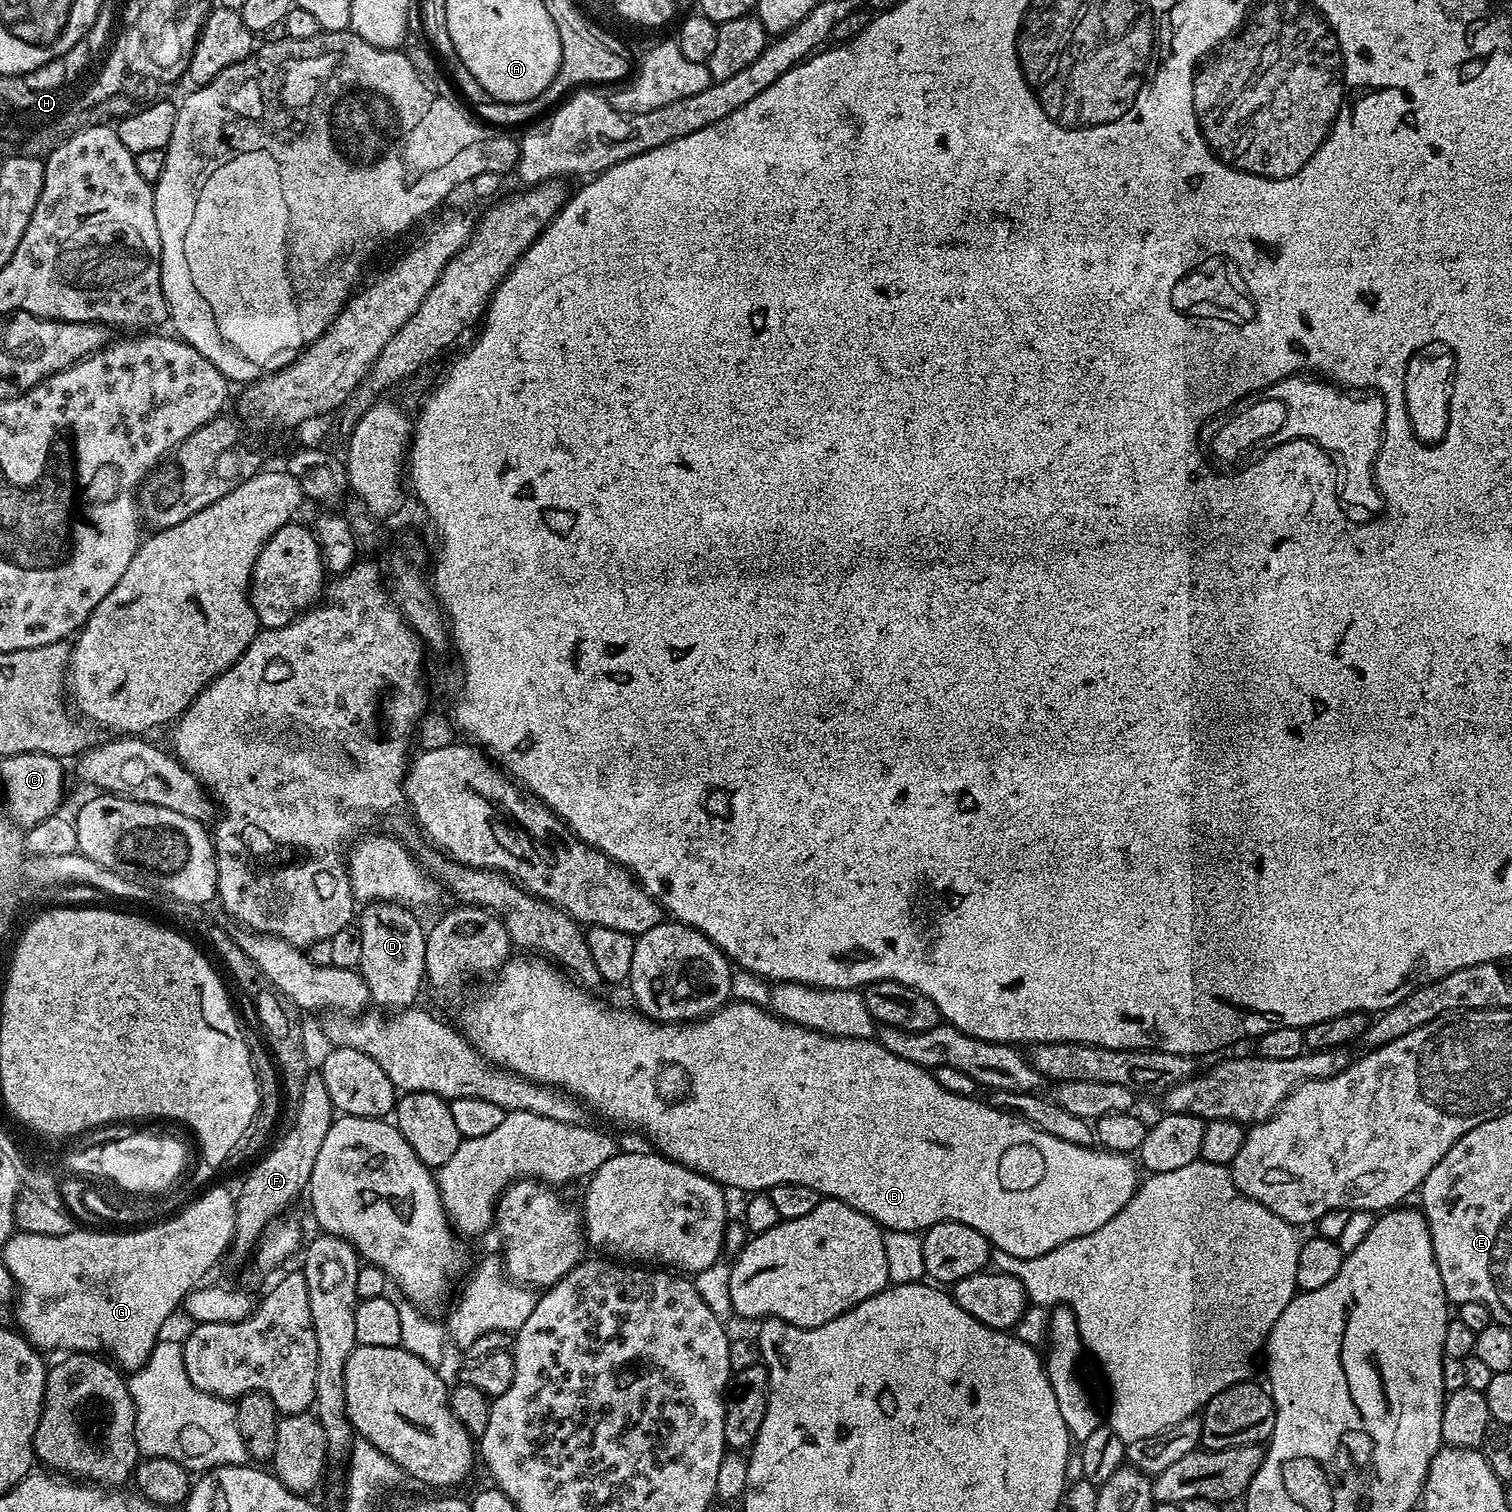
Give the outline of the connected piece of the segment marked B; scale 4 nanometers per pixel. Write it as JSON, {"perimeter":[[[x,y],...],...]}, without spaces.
{"perimeter":[[[536,954],[516,955],[504,961],[499,969],[500,977],[493,982],[492,989],[485,996],[478,997],[460,1016],[459,1027],[466,1033],[472,1047],[498,1068],[505,1068],[506,1071],[536,1084],[549,1084],[551,1088],[567,1092],[581,1105],[589,1109],[592,1107],[602,1119],[609,1120],[612,1124],[645,1132],[656,1143],[654,1148],[659,1155],[710,1178],[725,1189],[741,1188],[744,1194],[760,1194],[779,1184],[810,1186],[810,1190],[819,1192],[821,1197],[840,1200],[846,1206],[866,1214],[881,1229],[920,1234],[947,1220],[962,1222],[978,1230],[978,1234],[982,1234],[992,1248],[1006,1250],[1006,1254],[1014,1258],[1029,1260],[1042,1254],[1050,1254],[1050,1250],[1082,1234],[1094,1234],[1094,1230],[1102,1230],[1102,1226],[1106,1226],[1106,1222],[1110,1222],[1110,1218],[1114,1218],[1114,1214],[1118,1214],[1118,1210],[1122,1210],[1122,1206],[1130,1202],[1141,1183],[1142,1176],[1138,1171],[1137,1161],[1131,1155],[1054,1138],[1054,1134],[1034,1127],[1029,1120],[1014,1118],[998,1110],[991,1102],[984,1101],[983,1104],[980,1098],[950,1094],[950,1090],[942,1090],[942,1086],[938,1086],[935,1075],[929,1069],[914,1062],[906,1062],[906,1058],[898,1058],[898,1054],[890,1054],[890,1050],[881,1046],[879,1039],[830,1036],[792,1024],[780,1019],[767,1007],[748,1004],[742,1000],[729,1002],[711,1016],[699,1020],[665,1024],[652,1020],[639,1010],[627,1012],[624,1008],[611,1008],[606,1001],[592,996],[596,994],[585,990],[569,973],[547,958]]]}

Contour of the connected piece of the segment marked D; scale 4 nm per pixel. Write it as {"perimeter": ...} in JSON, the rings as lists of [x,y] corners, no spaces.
{"perimeter":[[[373,900],[361,908],[364,909],[361,912],[359,909],[358,927],[362,940],[362,956],[358,971],[366,982],[371,1003],[384,1010],[413,1007],[417,1003],[416,995],[420,992],[420,983],[423,985],[426,980],[425,925],[420,925],[420,920],[416,917],[419,915],[413,909],[391,900]]]}

